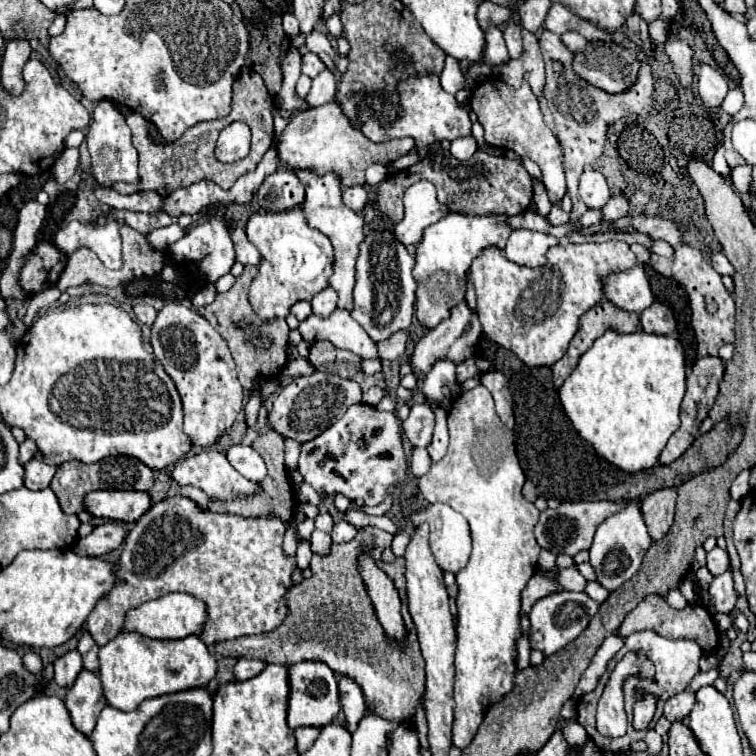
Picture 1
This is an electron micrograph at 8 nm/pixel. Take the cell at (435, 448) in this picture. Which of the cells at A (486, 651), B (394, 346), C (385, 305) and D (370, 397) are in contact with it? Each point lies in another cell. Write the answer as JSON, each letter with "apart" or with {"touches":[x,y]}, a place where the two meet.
{"A":{"touches":[448,438]},"B":"apart","C":"apart","D":"apart"}

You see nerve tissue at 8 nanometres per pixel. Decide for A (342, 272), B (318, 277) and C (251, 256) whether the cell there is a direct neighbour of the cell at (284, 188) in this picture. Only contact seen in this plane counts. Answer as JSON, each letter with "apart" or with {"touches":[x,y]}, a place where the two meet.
{"A":{"touches":[302,183]},"B":{"touches":[278,211]},"C":"apart"}

